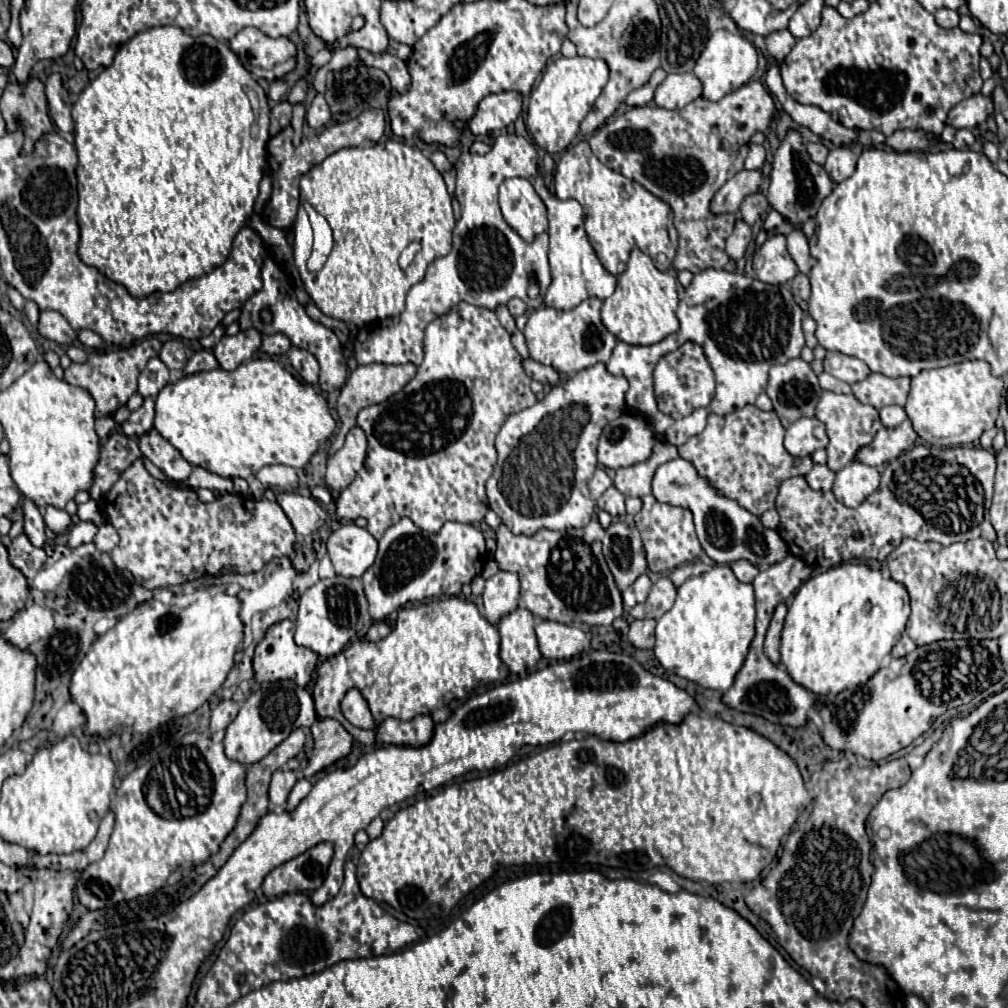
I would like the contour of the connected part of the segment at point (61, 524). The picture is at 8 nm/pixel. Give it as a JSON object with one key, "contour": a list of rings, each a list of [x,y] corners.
{"contour":[[[47,506],[43,510],[43,520],[47,524],[49,530],[53,530],[55,534],[61,534],[65,532],[69,526],[71,526],[71,516],[65,512],[65,510],[59,510],[59,508],[53,508],[53,506]]]}

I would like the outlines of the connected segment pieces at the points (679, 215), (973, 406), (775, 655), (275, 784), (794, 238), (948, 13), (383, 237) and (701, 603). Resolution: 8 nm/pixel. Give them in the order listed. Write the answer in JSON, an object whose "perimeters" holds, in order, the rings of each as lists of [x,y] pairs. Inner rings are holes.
{"perimeters":[[[[747,82],[745,86],[729,92],[719,102],[697,98],[681,110],[665,110],[659,106],[631,108],[629,112],[617,116],[611,122],[605,122],[601,128],[597,128],[593,132],[593,136],[589,138],[589,146],[591,146],[593,154],[605,166],[623,174],[625,178],[639,182],[653,196],[661,198],[663,202],[667,202],[671,206],[673,226],[677,228],[677,234],[679,234],[679,246],[677,246],[677,254],[673,258],[673,268],[677,272],[689,270],[689,272],[697,274],[707,268],[721,270],[729,262],[729,256],[725,254],[725,240],[733,232],[737,218],[733,214],[713,216],[709,212],[709,202],[711,202],[713,194],[731,176],[731,164],[733,164],[735,154],[739,152],[739,150],[729,150],[729,148],[747,148],[751,136],[755,132],[765,132],[773,116],[775,116],[775,106],[773,106],[773,98],[767,92],[767,88],[761,82]]],[[[965,360],[953,366],[921,370],[911,378],[911,390],[905,404],[907,418],[919,438],[931,446],[959,446],[971,444],[981,434],[995,426],[1003,380],[991,374],[985,360]]],[[[779,604],[773,612],[769,630],[765,634],[765,654],[769,654],[773,662],[779,662],[779,640],[781,640],[781,628],[783,628],[785,614],[787,614],[787,606]]],[[[277,770],[271,778],[271,786],[269,786],[269,800],[273,804],[279,804],[279,796],[287,796],[293,788],[293,784],[299,780],[299,772],[293,770]]],[[[795,228],[789,236],[787,236],[787,250],[791,254],[791,258],[795,260],[799,272],[809,274],[809,270],[813,268],[815,260],[809,256],[809,246],[807,246],[807,238],[803,234],[801,228]]],[[[941,8],[941,10],[937,10],[935,20],[937,20],[937,24],[939,24],[941,28],[953,28],[953,26],[957,26],[957,22],[959,22],[959,14],[957,14],[955,10]]],[[[395,140],[377,142],[375,146],[369,148],[341,148],[335,154],[327,156],[321,164],[313,166],[307,174],[303,174],[299,190],[301,198],[307,200],[321,216],[325,216],[335,238],[333,252],[329,254],[325,266],[315,274],[309,272],[305,260],[311,254],[311,228],[305,210],[299,208],[293,226],[295,264],[299,268],[307,294],[311,296],[315,306],[329,318],[363,326],[373,320],[401,314],[405,310],[405,296],[409,288],[423,280],[429,262],[449,254],[451,250],[451,232],[455,226],[451,196],[445,188],[443,176],[437,172],[433,162],[423,156],[419,148]],[[413,240],[421,244],[421,250],[419,256],[409,266],[409,270],[405,272],[399,268],[397,258],[403,252],[403,248]]],[[[725,564],[683,582],[669,612],[657,620],[653,652],[665,670],[691,680],[703,688],[725,692],[745,662],[755,634],[755,596],[753,586],[735,578]]]]}

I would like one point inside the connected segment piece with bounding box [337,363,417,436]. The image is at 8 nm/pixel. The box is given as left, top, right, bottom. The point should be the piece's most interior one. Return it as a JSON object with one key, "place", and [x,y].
{"place":[374,383]}

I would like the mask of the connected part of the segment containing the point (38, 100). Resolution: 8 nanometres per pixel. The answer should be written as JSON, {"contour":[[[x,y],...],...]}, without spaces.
{"contour":[[[31,78],[27,84],[7,84],[1,98],[1,112],[7,124],[7,132],[23,126],[25,142],[21,154],[31,154],[35,142],[49,132],[55,132],[47,114],[47,98],[43,82]]]}

